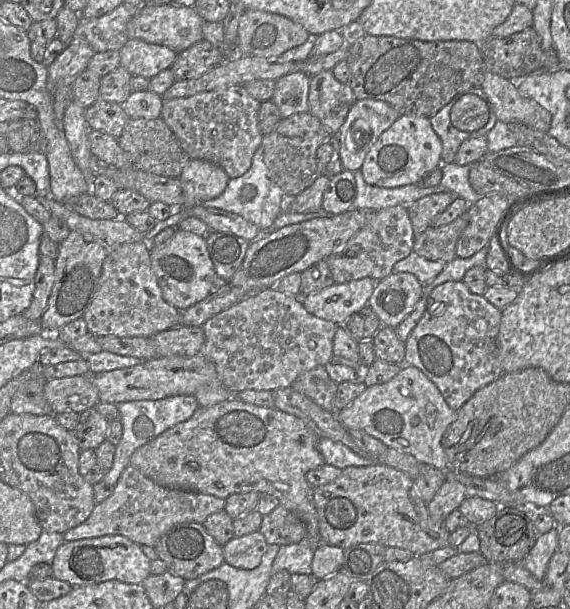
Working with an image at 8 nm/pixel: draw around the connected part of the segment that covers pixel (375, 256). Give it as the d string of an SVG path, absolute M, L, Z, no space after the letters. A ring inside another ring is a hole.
M394 206L377 211L375 217L338 253L326 258L335 283L346 283L370 277L380 281L393 272L393 266L412 251L415 236L407 206Z

